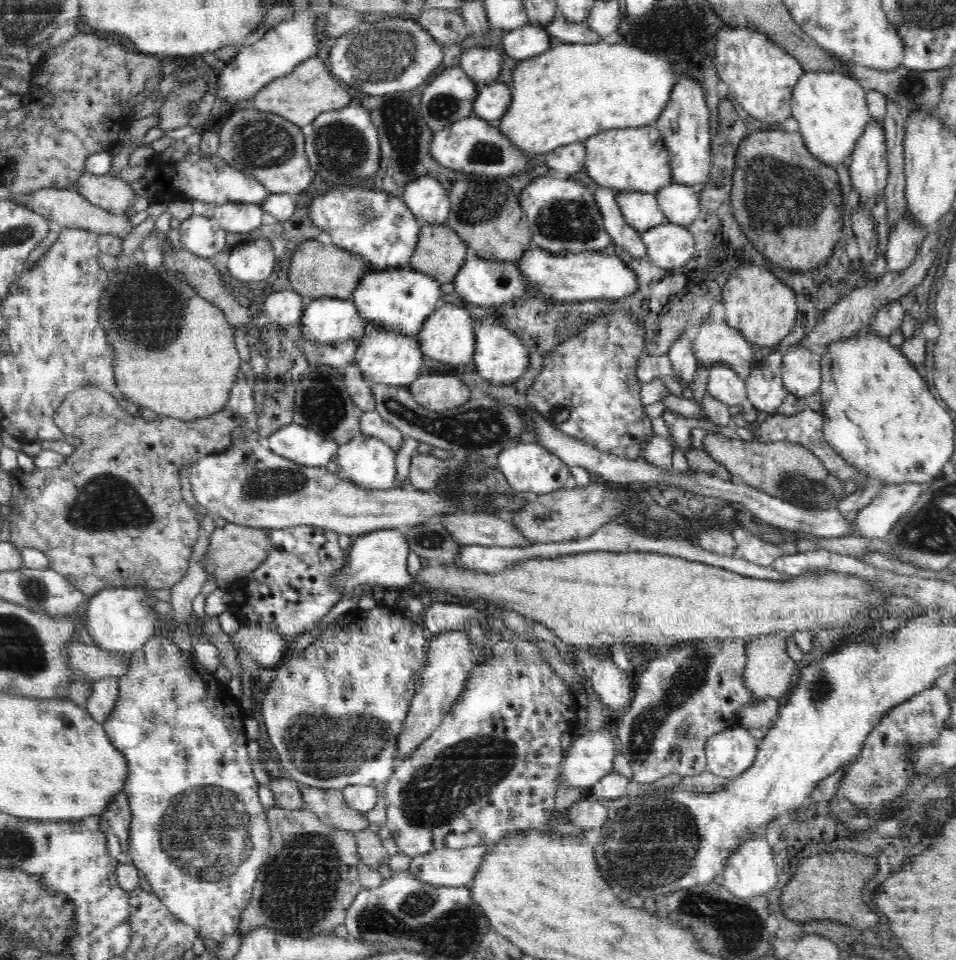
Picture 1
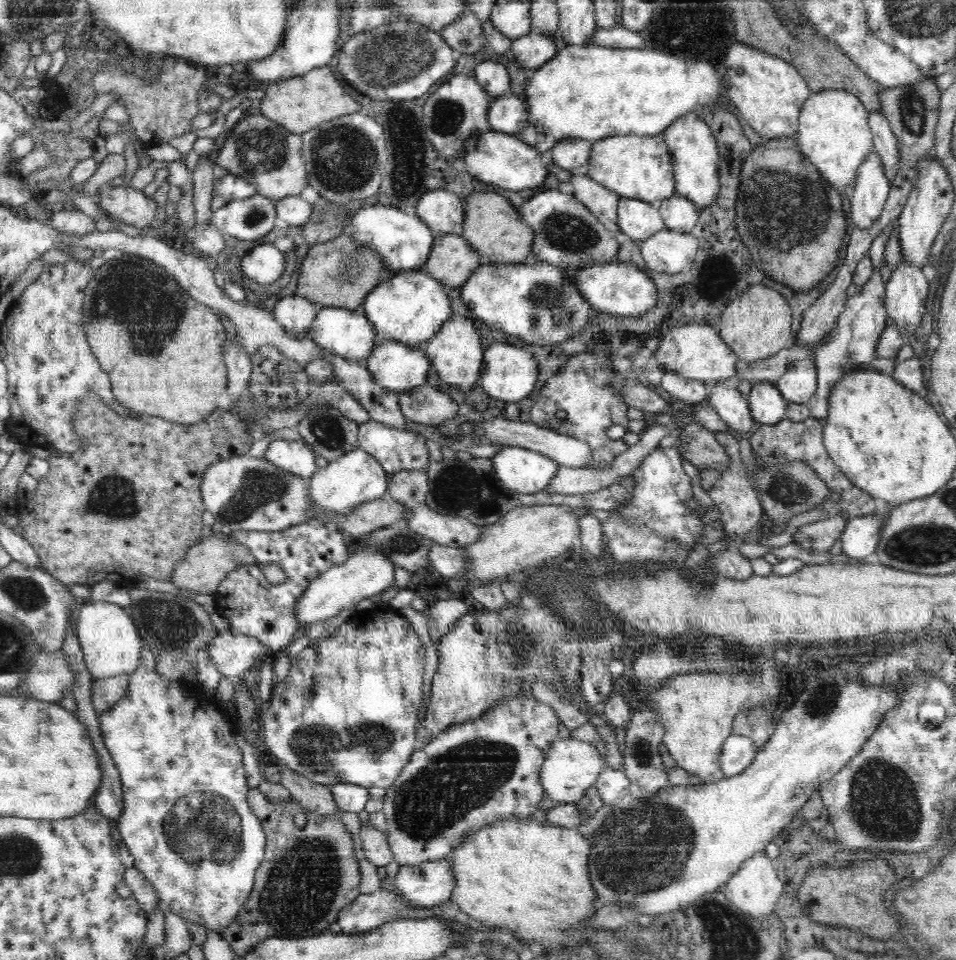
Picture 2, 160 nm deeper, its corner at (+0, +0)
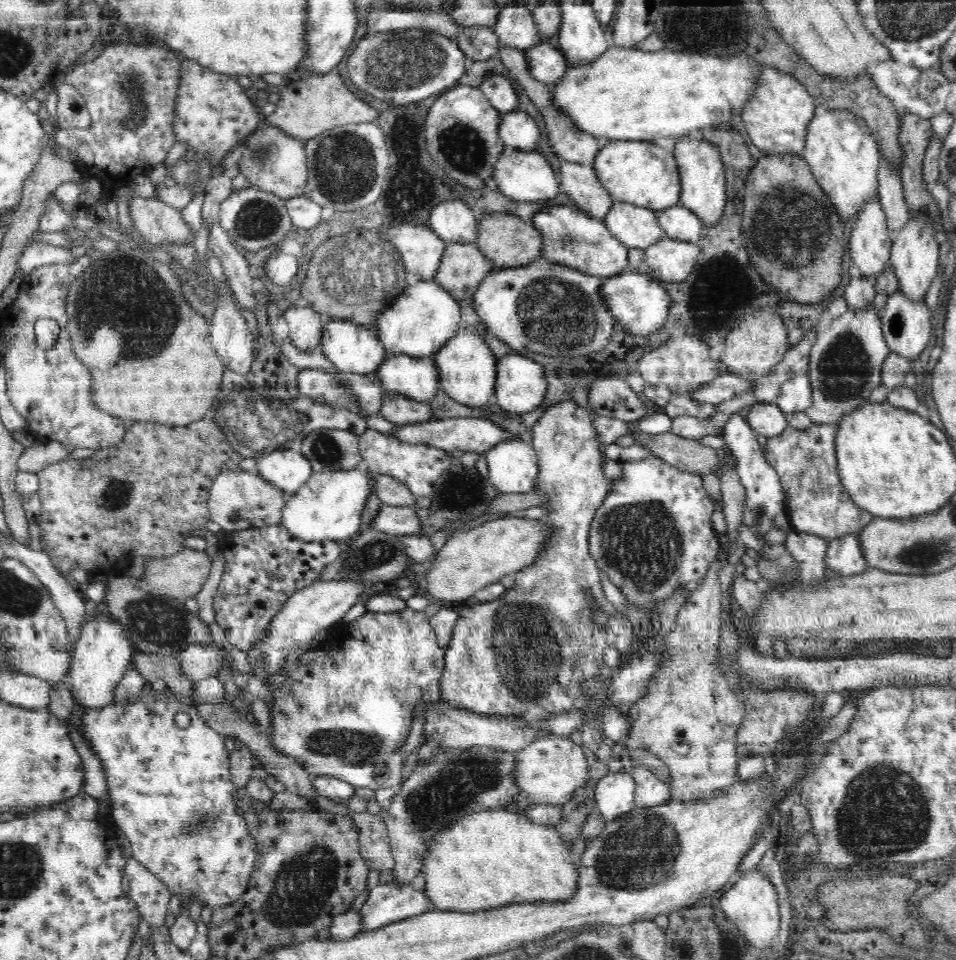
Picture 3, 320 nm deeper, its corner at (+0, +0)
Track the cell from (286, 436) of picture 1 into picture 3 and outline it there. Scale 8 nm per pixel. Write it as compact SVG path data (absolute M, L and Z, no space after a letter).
M298 448L262 454L257 459L257 474L285 494L294 494L313 474L310 461Z

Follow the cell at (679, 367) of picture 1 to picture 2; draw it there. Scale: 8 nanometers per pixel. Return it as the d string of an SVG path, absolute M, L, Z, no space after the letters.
M664 373L661 387L674 398L674 402L698 406L705 404L714 390L714 384L707 385L700 380L688 380L674 373Z

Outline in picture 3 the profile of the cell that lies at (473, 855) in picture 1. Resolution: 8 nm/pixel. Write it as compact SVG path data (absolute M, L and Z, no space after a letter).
M421 871L408 886L398 886L395 879L391 885L376 885L359 910L361 932L376 930L426 911L429 900L424 887Z

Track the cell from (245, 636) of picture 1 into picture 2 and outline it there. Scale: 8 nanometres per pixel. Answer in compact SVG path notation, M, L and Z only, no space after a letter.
M232 632L216 635L206 646L211 663L228 678L241 678L246 670L257 667L269 648L253 636L234 635Z

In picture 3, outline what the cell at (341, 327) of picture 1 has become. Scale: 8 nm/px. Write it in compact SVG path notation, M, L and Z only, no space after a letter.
M326 318L324 321L324 332L322 332L321 347L328 360L342 373L368 375L377 373L380 366L385 362L388 354L385 346L379 342L379 332L376 324L366 326L344 322L337 318Z

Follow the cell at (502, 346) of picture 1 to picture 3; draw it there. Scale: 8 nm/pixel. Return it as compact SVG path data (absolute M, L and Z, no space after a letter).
M514 352L497 361L494 394L499 406L511 414L534 412L546 396L545 369L524 352Z

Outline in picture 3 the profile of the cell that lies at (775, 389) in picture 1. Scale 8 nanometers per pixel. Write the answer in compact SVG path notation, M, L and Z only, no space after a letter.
M758 402L744 414L748 424L756 434L762 434L766 438L774 438L782 434L787 427L787 418L777 403Z

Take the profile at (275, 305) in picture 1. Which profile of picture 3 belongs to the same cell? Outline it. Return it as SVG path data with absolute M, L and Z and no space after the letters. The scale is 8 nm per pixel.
M312 307L289 308L283 314L289 326L291 343L300 352L314 352L314 348L321 344L324 332L325 316L316 312Z

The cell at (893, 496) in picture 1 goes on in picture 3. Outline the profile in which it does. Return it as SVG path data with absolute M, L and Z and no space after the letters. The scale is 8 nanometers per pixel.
M844 534L832 539L827 546L824 565L835 572L836 576L850 577L862 574L868 567L862 555L859 534Z

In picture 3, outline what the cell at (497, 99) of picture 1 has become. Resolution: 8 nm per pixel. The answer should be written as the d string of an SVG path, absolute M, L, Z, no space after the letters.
M518 110L501 116L498 132L506 147L530 153L536 151L541 140L540 126L539 119Z

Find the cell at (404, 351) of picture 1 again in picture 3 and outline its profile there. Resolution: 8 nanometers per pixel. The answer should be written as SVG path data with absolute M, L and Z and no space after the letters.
M405 354L388 355L385 362L377 371L380 377L380 382L384 389L398 393L404 398L415 400L416 402L430 403L434 398L438 397L438 388L440 375L433 356L426 356L426 358L416 358L406 356Z

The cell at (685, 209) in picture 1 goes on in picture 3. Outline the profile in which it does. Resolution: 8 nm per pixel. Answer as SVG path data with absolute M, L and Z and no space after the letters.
M681 204L656 214L659 226L666 231L667 238L670 239L693 242L705 228L704 221Z

